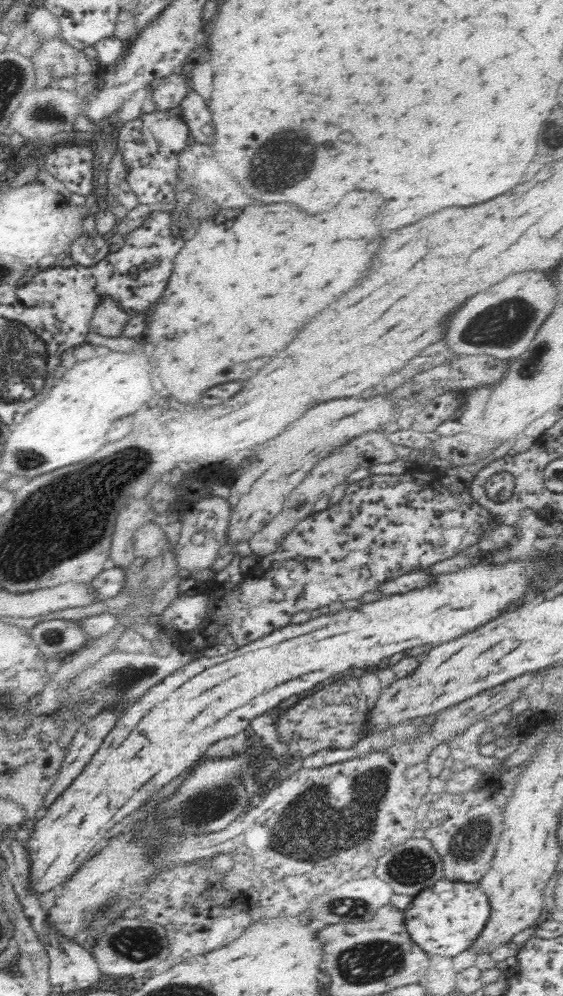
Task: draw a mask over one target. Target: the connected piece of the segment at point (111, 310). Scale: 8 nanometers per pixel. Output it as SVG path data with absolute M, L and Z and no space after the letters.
M102 295L99 303L93 310L91 318L91 333L101 334L103 337L116 337L122 335L122 328L132 317L126 312L118 301Z

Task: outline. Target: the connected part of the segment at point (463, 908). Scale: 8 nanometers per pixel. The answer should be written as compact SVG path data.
M440 880L432 888L422 890L406 908L404 920L406 920L406 930L412 936L412 940L424 950L430 952L428 956L442 956L442 960L452 966L456 966L463 961L466 948L474 944L478 934L482 932L484 924L488 922L490 916L490 904L486 894L480 890L478 884L468 884L468 882L450 882L450 880Z

